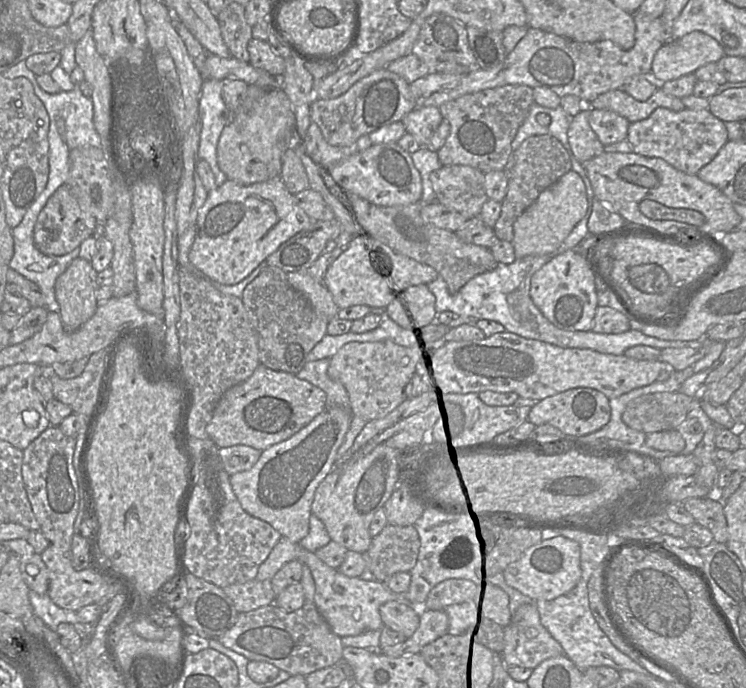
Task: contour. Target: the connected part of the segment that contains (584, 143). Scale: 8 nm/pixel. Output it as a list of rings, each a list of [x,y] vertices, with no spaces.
[[[587,106],[572,117],[568,129],[568,141],[572,152],[582,164],[604,152],[604,145],[589,125],[590,108]]]

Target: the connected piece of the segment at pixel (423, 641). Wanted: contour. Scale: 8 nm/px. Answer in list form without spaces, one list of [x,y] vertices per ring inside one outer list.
[[[425,602],[411,603],[411,608],[419,616],[419,625],[413,635],[402,644],[381,650],[380,654],[393,658],[419,654],[424,646],[447,633],[448,617],[443,610],[428,610],[423,613],[426,610]]]

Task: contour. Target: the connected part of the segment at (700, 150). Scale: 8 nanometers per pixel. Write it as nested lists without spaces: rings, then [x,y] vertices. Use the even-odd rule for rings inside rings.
[[[659,107],[646,119],[630,123],[626,140],[637,154],[661,158],[677,170],[697,175],[729,139],[725,123],[708,109],[673,111]]]

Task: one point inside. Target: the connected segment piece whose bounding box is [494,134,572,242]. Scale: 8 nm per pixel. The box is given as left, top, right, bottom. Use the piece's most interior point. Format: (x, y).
(540, 160)

